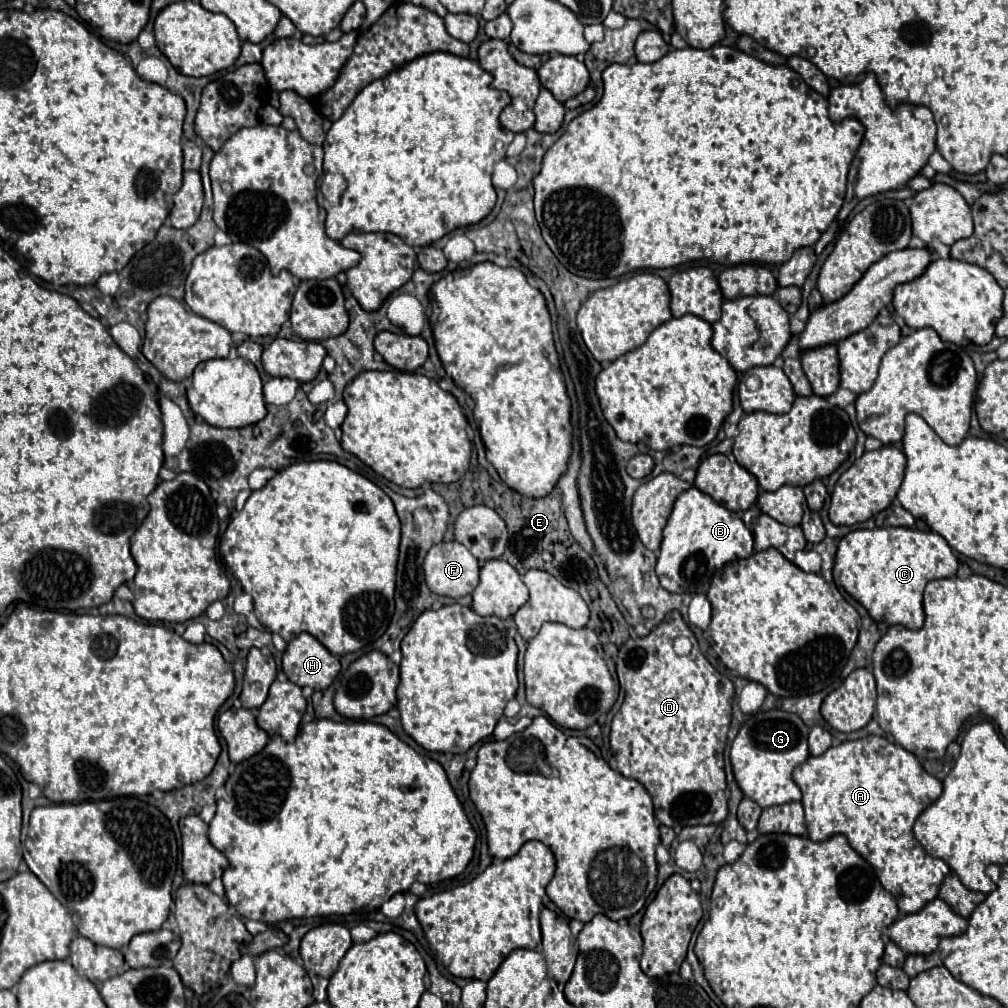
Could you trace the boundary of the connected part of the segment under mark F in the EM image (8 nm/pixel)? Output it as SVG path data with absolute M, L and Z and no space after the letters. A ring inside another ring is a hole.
M439 542L435 544L423 562L423 572L425 572L425 582L429 578L429 590L433 590L439 596L451 596L451 598L461 598L467 596L475 590L479 584L479 562L477 558L461 544L461 542Z

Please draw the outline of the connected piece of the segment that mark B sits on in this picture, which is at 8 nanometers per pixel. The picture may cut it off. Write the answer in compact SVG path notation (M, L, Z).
M695 486L685 490L669 516L663 530L663 542L657 556L655 572L659 582L669 592L687 594L707 594L715 570L737 558L749 558L753 554L753 534L745 528L743 520L717 504L707 494L699 492Z

